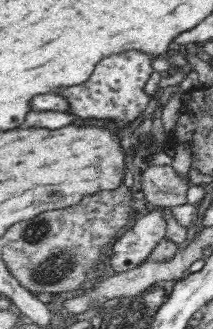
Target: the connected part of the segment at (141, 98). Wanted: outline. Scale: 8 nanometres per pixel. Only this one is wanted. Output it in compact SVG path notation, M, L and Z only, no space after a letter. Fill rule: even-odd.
M132 50L126 54L114 54L98 62L98 66L94 67L86 82L76 86L56 88L54 93L68 100L66 113L74 114L76 118L110 120L118 124L120 128L124 128L126 124L130 124L138 117L150 100L150 95L144 93L144 85L154 71L151 65L153 60L154 57L139 50Z

